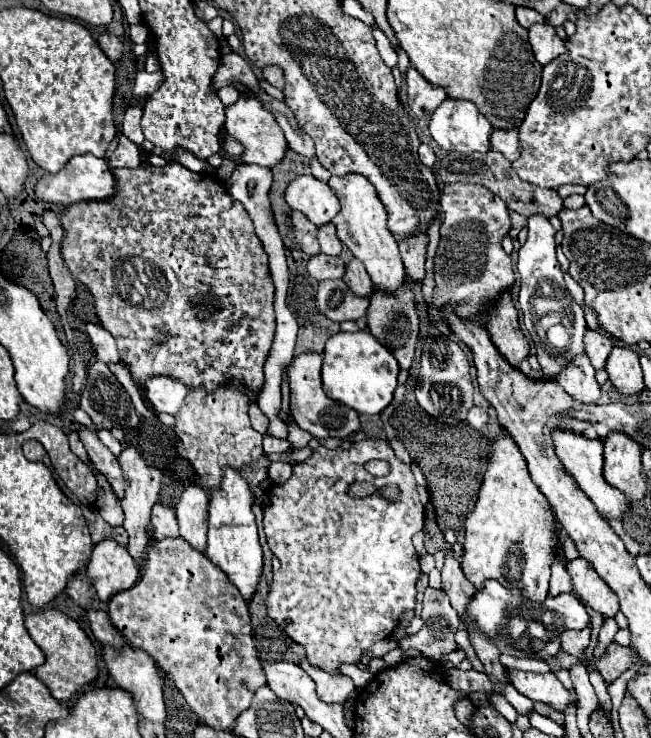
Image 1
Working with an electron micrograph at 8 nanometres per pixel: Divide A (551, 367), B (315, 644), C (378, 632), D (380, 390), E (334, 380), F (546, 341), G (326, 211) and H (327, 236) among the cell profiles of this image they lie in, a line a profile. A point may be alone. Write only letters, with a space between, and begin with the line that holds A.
A F
B C
D E
G
H

